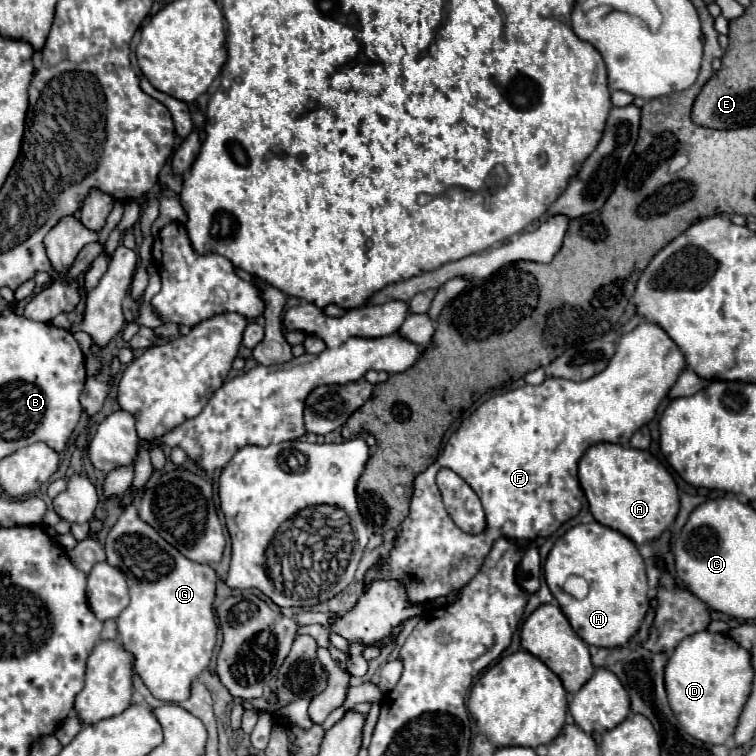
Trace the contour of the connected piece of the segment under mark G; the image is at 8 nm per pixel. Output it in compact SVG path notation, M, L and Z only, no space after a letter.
M144 442L140 450L140 458L136 464L136 476L130 488L132 502L126 506L118 522L108 532L104 550L108 556L108 564L118 568L128 582L130 588L130 604L118 616L118 640L126 652L134 656L132 668L148 686L148 690L164 702L182 702L190 696L190 684L198 678L198 674L208 666L212 658L212 650L216 644L216 622L214 622L214 592L216 592L216 572L208 564L198 564L182 556L174 546L170 546L150 524L142 522L136 510L136 502L140 492L136 488L144 488L148 478L152 476L150 456L146 452Z

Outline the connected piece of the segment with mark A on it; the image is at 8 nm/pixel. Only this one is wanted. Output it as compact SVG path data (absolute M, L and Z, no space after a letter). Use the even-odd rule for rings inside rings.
M618 444L590 446L580 460L578 480L596 522L624 534L638 546L656 540L674 522L680 502L670 472L648 452Z

